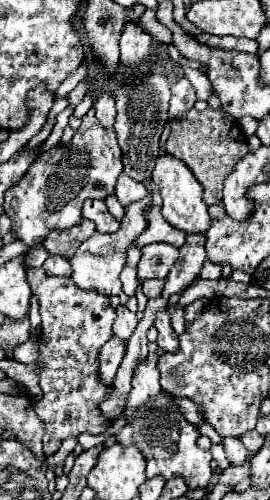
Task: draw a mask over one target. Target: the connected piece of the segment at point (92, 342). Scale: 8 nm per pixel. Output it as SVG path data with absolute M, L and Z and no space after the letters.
M28 268L26 270L26 280L40 300L40 316L42 316L42 336L40 336L40 358L38 358L38 368L40 368L40 388L44 396L34 404L36 414L44 420L46 424L46 434L44 434L44 454L50 456L54 454L62 440L66 438L76 438L82 432L88 434L100 434L110 426L110 422L104 418L100 404L108 398L110 386L100 384L98 380L98 352L108 342L112 336L112 324L116 318L116 310L110 306L110 300L88 290L80 290L74 286L72 278L60 278L60 276L46 276L42 268Z

